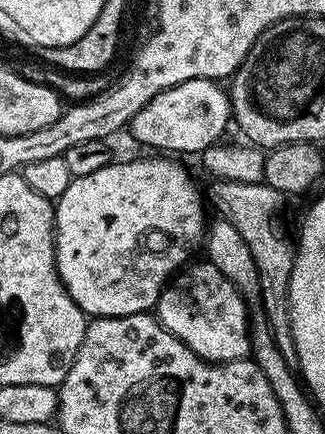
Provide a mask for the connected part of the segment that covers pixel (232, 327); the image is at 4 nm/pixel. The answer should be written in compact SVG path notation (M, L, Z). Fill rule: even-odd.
M207 262L196 263L189 263L165 284L154 309L156 319L163 328L170 330L170 334L174 334L174 338L190 346L190 350L194 350L194 354L203 360L210 360L214 364L229 364L232 360L245 359L252 350L249 305L236 286L222 274L222 270Z

